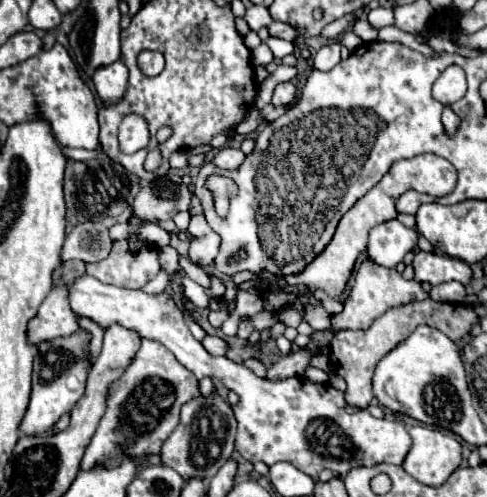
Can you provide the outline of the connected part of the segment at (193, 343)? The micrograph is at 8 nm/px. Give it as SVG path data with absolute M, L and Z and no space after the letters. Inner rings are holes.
M83 275L69 287L69 297L71 309L77 315L91 317L101 327L121 323L127 329L135 329L141 337L163 343L197 379L213 377L227 389L235 391L239 395L239 403L233 407L239 423L235 451L251 463L263 461L265 465L273 465L277 461L287 461L311 477L317 477L323 469L333 469L337 477L345 477L349 469L359 465L401 465L411 449L411 435L401 421L375 419L367 411L353 415L347 413L343 393L329 383L311 383L307 377L291 377L283 381L261 379L229 357L213 357L191 335L175 301L165 293L147 295L143 291L121 289L101 283L91 275Z

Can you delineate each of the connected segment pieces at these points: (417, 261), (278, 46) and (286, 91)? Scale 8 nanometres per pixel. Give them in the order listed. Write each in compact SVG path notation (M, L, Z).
M419 251L413 259L413 269L415 269L415 281L419 283L427 281L431 285L439 285L445 281L459 281L467 285L471 279L471 269L465 261L441 253Z
M269 37L265 43L273 52L274 57L278 59L282 59L294 51L293 42L288 42L276 37Z
M279 83L273 91L273 105L289 105L295 99L295 85L293 83Z

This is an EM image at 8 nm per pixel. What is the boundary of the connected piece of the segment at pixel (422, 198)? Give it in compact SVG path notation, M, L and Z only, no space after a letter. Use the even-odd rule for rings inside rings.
M403 193L403 195L399 197L399 213L411 213L411 215L415 215L417 209L419 209L419 205L431 203L431 201L435 201L435 199L429 197L429 195L421 195L421 193Z

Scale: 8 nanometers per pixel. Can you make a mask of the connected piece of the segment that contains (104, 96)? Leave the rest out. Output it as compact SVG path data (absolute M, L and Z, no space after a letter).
M115 61L107 67L99 67L99 71L95 71L93 75L93 83L95 89L101 97L103 103L115 103L123 97L125 85L127 85L127 67L123 65L123 61Z

